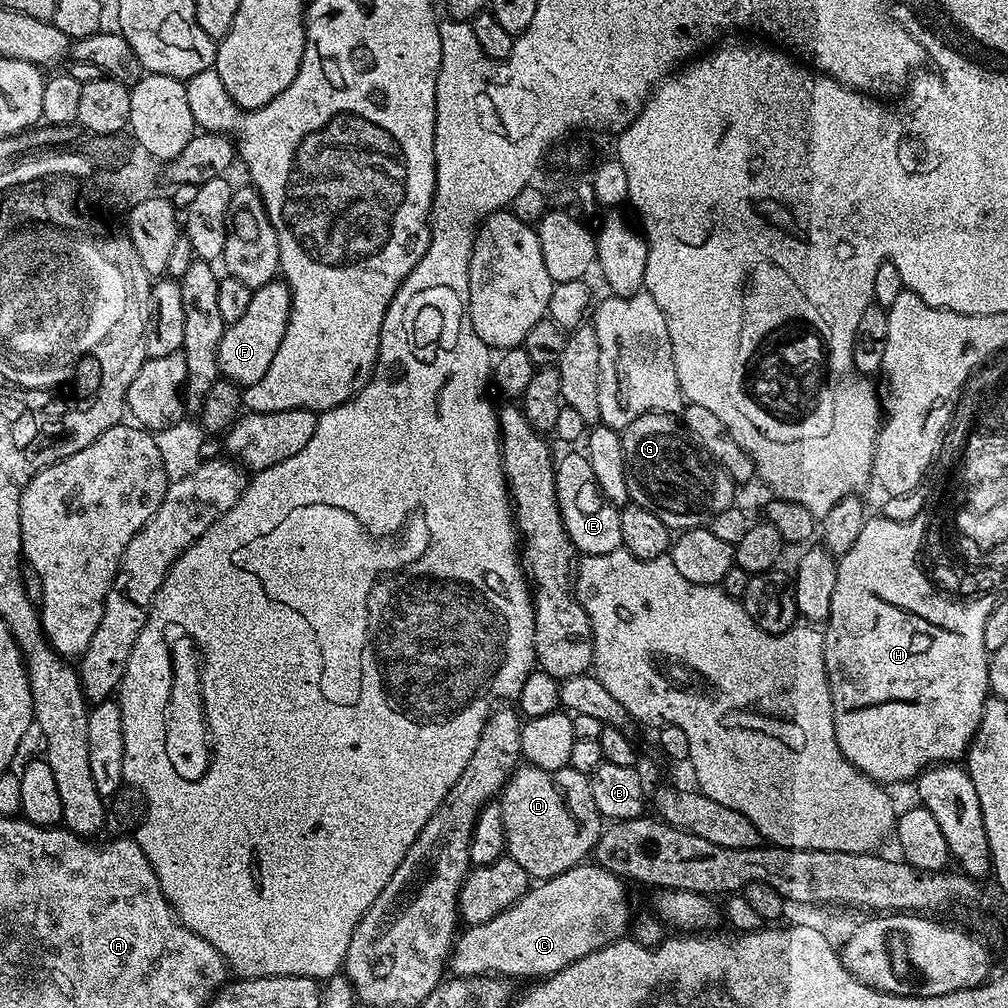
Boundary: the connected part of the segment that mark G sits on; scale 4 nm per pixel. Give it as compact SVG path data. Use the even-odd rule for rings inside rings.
M647 412L622 429L622 450L626 462L626 486L631 503L650 510L669 530L705 527L713 518L734 504L737 485L719 463L713 462L690 439L683 423L670 412Z

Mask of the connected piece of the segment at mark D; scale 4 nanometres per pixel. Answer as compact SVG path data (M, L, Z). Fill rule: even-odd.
M521 763L505 782L498 803L506 834L507 859L518 862L528 877L540 882L585 863L602 831L602 817L594 806L592 781L570 767L542 770Z

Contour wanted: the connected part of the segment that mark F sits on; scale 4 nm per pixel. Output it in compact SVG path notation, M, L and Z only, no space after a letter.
M279 279L255 289L250 298L250 306L246 306L246 314L242 314L238 322L229 324L224 329L222 342L218 346L220 376L237 386L258 382L258 378L262 378L262 374L270 370L270 362L274 362L278 346L282 346L282 334L286 334L291 309L292 296L288 292L287 284Z

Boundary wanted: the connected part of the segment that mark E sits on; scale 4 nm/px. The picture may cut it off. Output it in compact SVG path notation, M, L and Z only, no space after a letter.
M580 450L565 451L568 453L561 460L559 457L556 464L556 501L562 514L562 522L577 553L586 556L610 554L622 545L620 508L611 504L602 494L594 478L594 470L590 470L587 455L583 451L576 451Z

